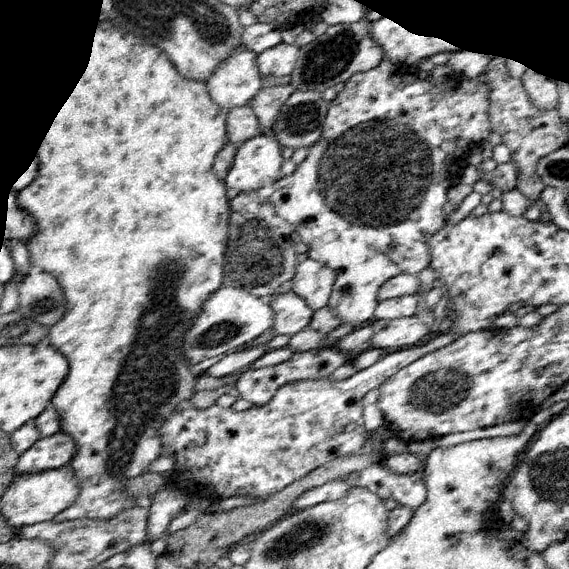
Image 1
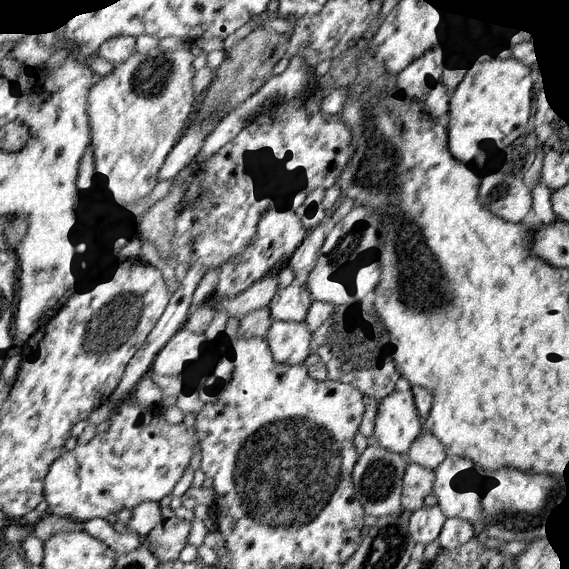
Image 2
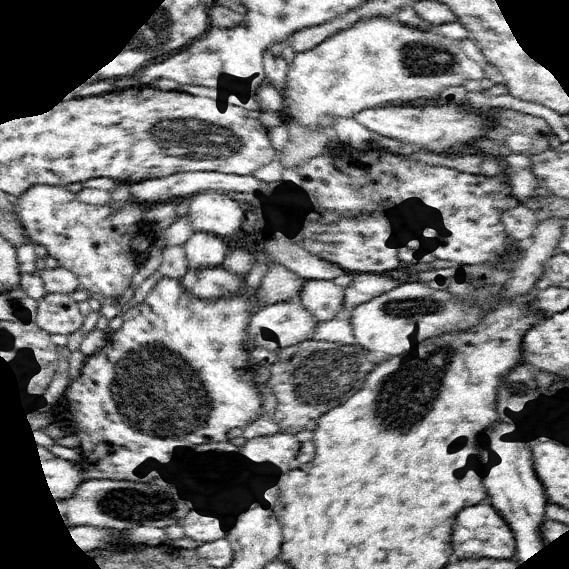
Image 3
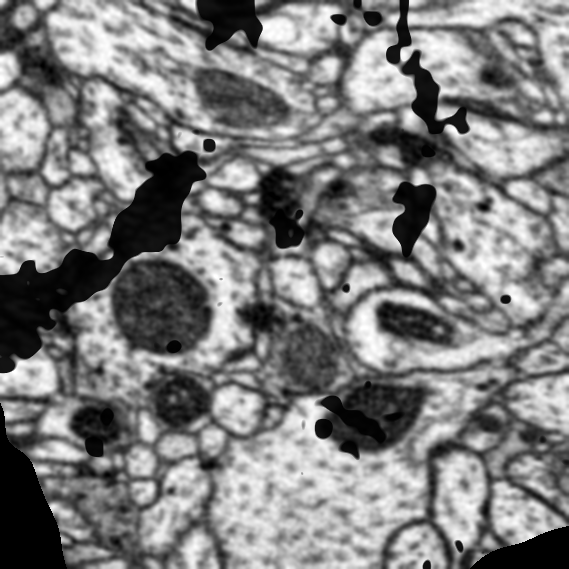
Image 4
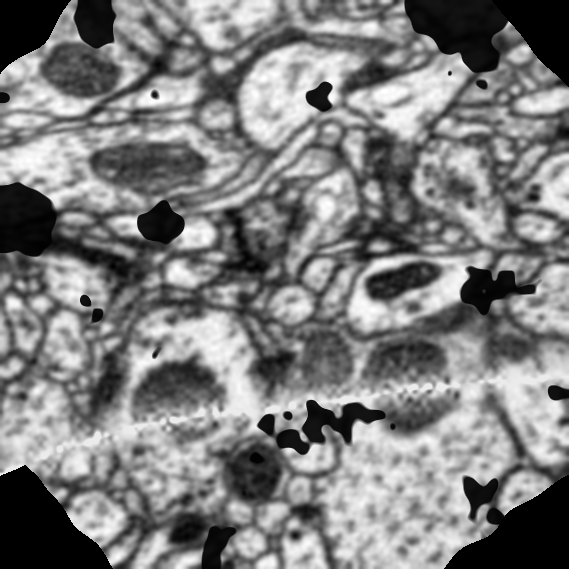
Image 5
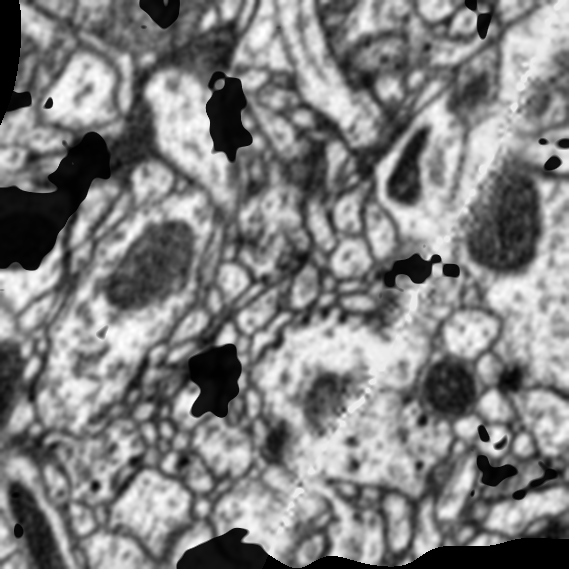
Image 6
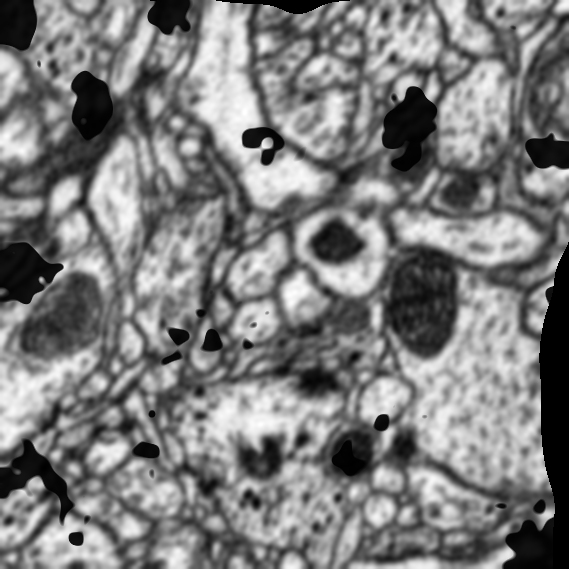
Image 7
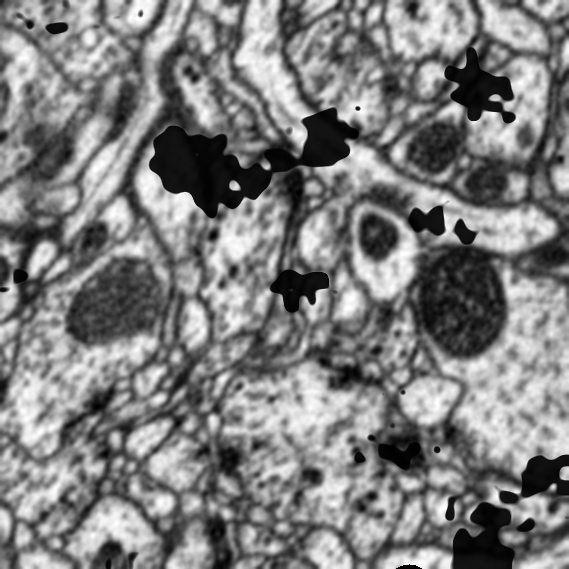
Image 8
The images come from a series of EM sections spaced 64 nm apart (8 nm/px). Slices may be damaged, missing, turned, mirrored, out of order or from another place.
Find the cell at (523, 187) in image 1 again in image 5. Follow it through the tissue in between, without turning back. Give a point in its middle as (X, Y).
(37, 419)

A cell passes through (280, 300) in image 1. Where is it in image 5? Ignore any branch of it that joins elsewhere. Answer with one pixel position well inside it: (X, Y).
(317, 274)

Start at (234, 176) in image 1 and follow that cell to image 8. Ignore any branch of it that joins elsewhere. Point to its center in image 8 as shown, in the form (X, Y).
(425, 402)

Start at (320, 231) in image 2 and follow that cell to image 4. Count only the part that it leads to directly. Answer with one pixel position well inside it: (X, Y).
(372, 274)

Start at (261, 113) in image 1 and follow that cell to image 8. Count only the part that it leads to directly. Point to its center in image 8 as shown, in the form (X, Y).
(445, 478)

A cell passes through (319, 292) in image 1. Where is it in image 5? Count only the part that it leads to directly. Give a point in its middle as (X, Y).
(291, 305)

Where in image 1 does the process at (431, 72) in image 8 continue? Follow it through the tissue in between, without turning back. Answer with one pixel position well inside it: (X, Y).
(48, 452)

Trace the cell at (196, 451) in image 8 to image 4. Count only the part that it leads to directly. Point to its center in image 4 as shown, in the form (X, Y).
(72, 209)

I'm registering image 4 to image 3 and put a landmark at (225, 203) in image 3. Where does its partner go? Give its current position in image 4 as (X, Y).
(248, 166)

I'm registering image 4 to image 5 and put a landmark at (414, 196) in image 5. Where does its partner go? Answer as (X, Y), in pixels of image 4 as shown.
(466, 242)

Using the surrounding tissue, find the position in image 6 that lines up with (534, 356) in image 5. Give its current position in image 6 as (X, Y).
(559, 94)

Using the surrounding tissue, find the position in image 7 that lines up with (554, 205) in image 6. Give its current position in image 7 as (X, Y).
(467, 293)

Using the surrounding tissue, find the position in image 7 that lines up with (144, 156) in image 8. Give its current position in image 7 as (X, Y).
(103, 175)

